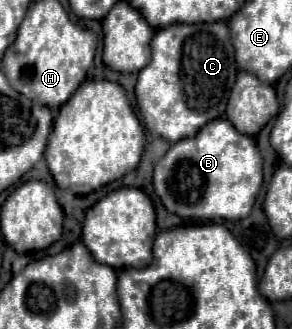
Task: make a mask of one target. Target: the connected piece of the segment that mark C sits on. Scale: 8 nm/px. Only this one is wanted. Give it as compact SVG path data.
M221 21L197 25L175 23L155 33L151 51L151 63L139 71L135 85L137 105L145 127L171 143L195 137L205 123L225 113L235 83L235 51L229 41L227 25Z

